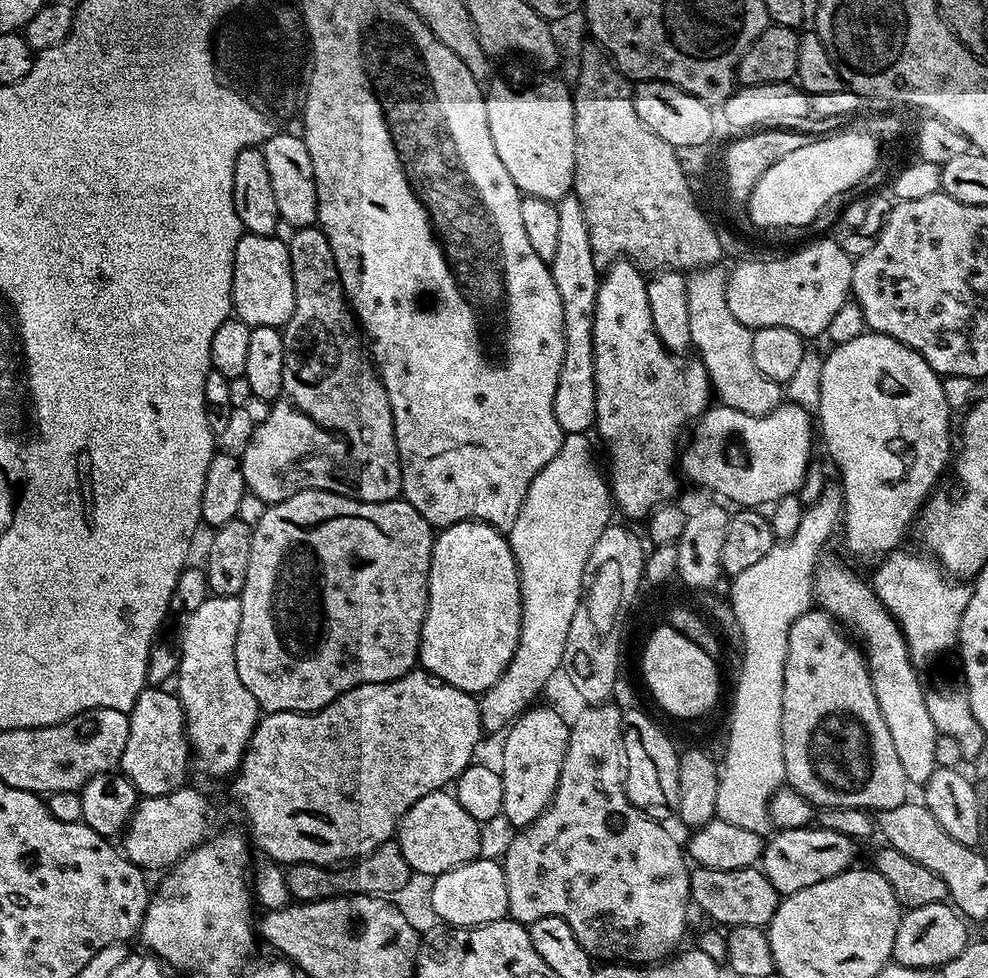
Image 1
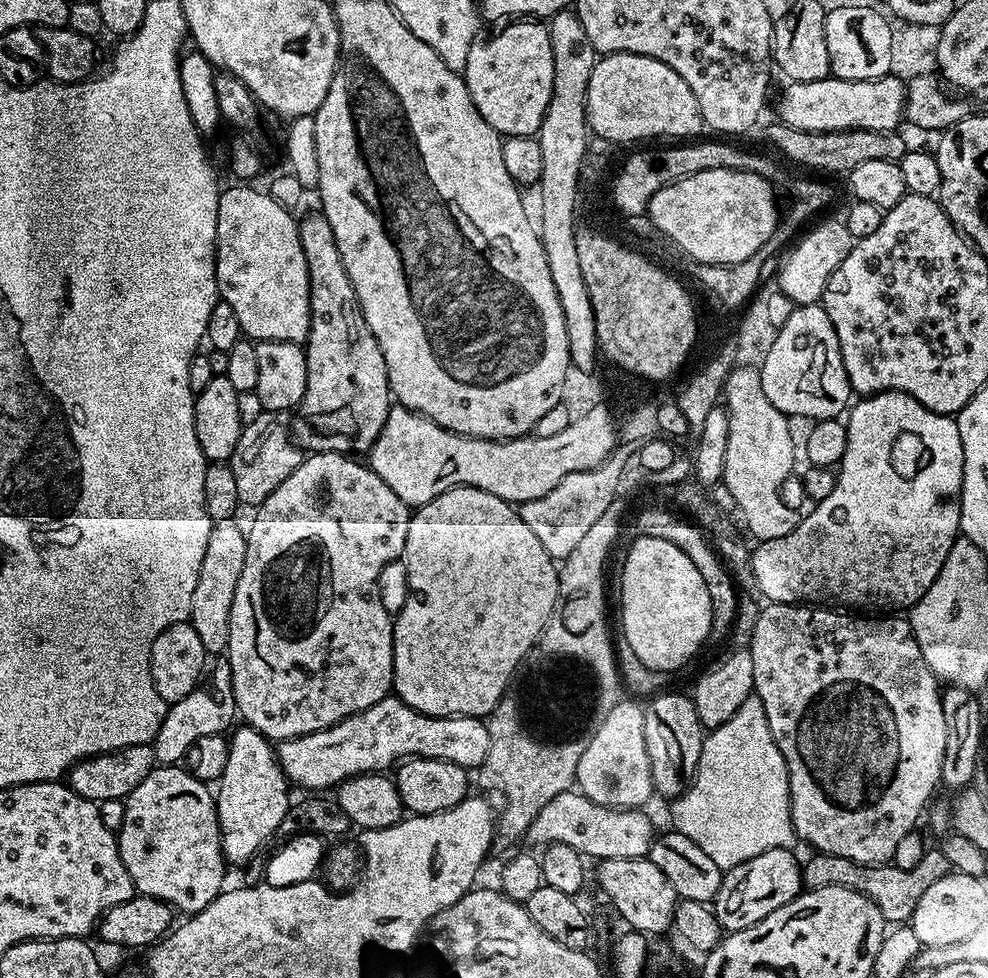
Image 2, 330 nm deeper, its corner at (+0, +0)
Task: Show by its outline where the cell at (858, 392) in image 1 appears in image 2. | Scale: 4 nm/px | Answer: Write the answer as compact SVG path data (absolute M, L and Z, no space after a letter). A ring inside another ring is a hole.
M875 392L872 396L857 399L847 409L846 423L848 426L846 448L844 457L840 459L838 465L840 473L836 476L836 485L817 502L816 509L809 516L805 515L801 519L793 532L786 534L786 538L761 540L751 549L752 569L756 579L755 591L761 592L765 596L763 598L765 601L774 604L819 602L824 606L839 606L844 610L883 610L888 614L895 613L897 610L911 609L913 604L920 601L922 594L930 590L934 578L938 578L946 562L946 554L950 552L950 546L958 539L960 532L960 491L964 473L964 455L958 426L952 416L943 416L934 410L926 410L922 402L910 398L910 394L901 392Z

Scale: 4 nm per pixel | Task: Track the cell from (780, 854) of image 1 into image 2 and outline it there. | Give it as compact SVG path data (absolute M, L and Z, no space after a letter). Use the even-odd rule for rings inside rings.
M787 843L767 844L754 850L754 854L742 858L723 873L714 911L725 930L745 928L763 912L774 910L774 906L782 906L782 902L794 898L794 894L800 891L802 860L789 848Z

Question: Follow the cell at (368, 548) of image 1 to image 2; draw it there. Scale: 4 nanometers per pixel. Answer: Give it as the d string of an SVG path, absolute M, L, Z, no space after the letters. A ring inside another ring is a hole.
M314 452L304 458L301 465L259 507L252 525L247 525L246 566L242 566L242 578L238 578L238 590L234 590L234 606L230 610L230 638L226 659L232 671L232 689L236 699L237 713L243 723L253 728L272 742L289 740L295 736L314 734L323 728L334 726L348 716L358 714L386 698L393 691L392 622L388 608L380 597L380 575L387 564L401 559L406 546L406 530L410 519L410 508L374 474L367 463L358 461L342 452Z

